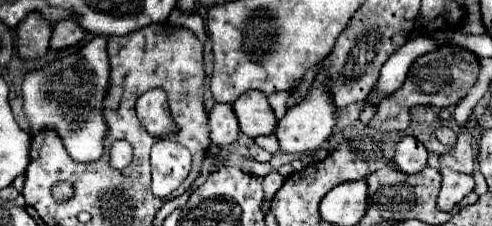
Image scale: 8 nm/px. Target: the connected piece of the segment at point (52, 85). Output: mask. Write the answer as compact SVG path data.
M94 36L86 46L72 54L58 58L40 70L26 72L22 80L22 110L28 118L30 132L38 134L42 130L54 130L70 158L80 164L96 162L104 154L108 124L102 102L110 84L110 56L106 42L106 36Z

